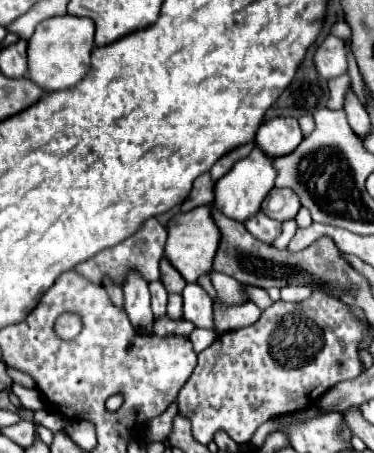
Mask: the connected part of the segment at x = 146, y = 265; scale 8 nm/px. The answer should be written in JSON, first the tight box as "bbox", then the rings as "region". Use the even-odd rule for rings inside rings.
{"bbox":[75,218,167,284],"region":[[[149,218],[143,224],[143,228],[139,232],[135,232],[131,238],[123,240],[119,246],[113,246],[113,248],[107,248],[103,252],[99,252],[97,256],[89,258],[87,262],[75,266],[75,270],[79,270],[85,278],[91,278],[93,282],[99,282],[99,284],[101,284],[103,276],[111,276],[115,282],[123,284],[123,278],[125,278],[127,270],[137,268],[143,274],[143,278],[153,282],[153,280],[159,278],[159,260],[163,256],[165,240],[167,240],[167,228],[157,218]]]}

